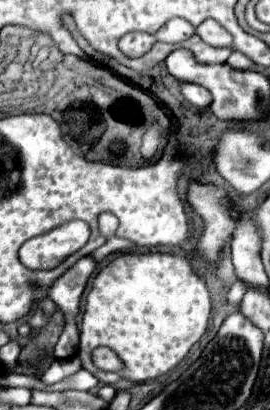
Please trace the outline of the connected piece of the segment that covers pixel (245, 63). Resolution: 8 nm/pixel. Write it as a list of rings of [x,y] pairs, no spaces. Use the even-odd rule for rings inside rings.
[[[233,52],[233,54],[229,56],[227,64],[233,66],[233,68],[239,68],[239,70],[249,70],[249,68],[253,68],[253,62],[251,62],[245,54],[241,54],[241,52]]]

